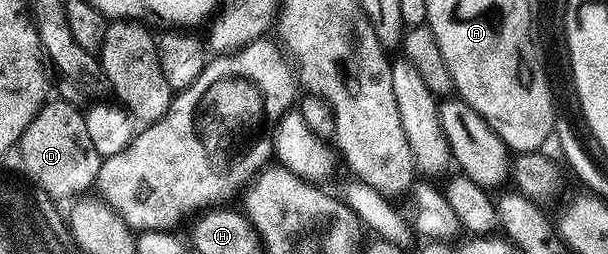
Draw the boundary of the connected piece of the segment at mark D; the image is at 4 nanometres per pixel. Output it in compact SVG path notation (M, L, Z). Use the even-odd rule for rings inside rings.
M50 100L45 106L41 106L32 124L28 124L28 128L22 133L20 145L25 176L30 177L31 183L51 199L77 199L98 181L103 157L96 152L95 145L88 137L85 113L66 102Z

